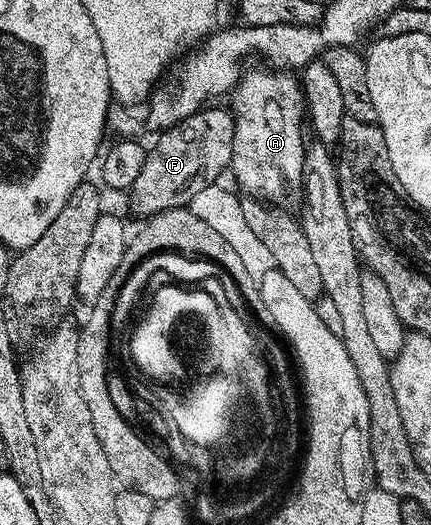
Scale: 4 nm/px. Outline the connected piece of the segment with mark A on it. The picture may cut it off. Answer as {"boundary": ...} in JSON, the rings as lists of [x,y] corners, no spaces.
{"boundary":[[[262,67],[243,72],[228,97],[228,105],[234,115],[234,138],[229,172],[238,180],[239,190],[247,189],[249,196],[261,199],[279,209],[293,210],[302,199],[302,176],[307,142],[302,141],[304,129],[304,100],[302,82],[293,72],[279,71],[274,67]]]}

